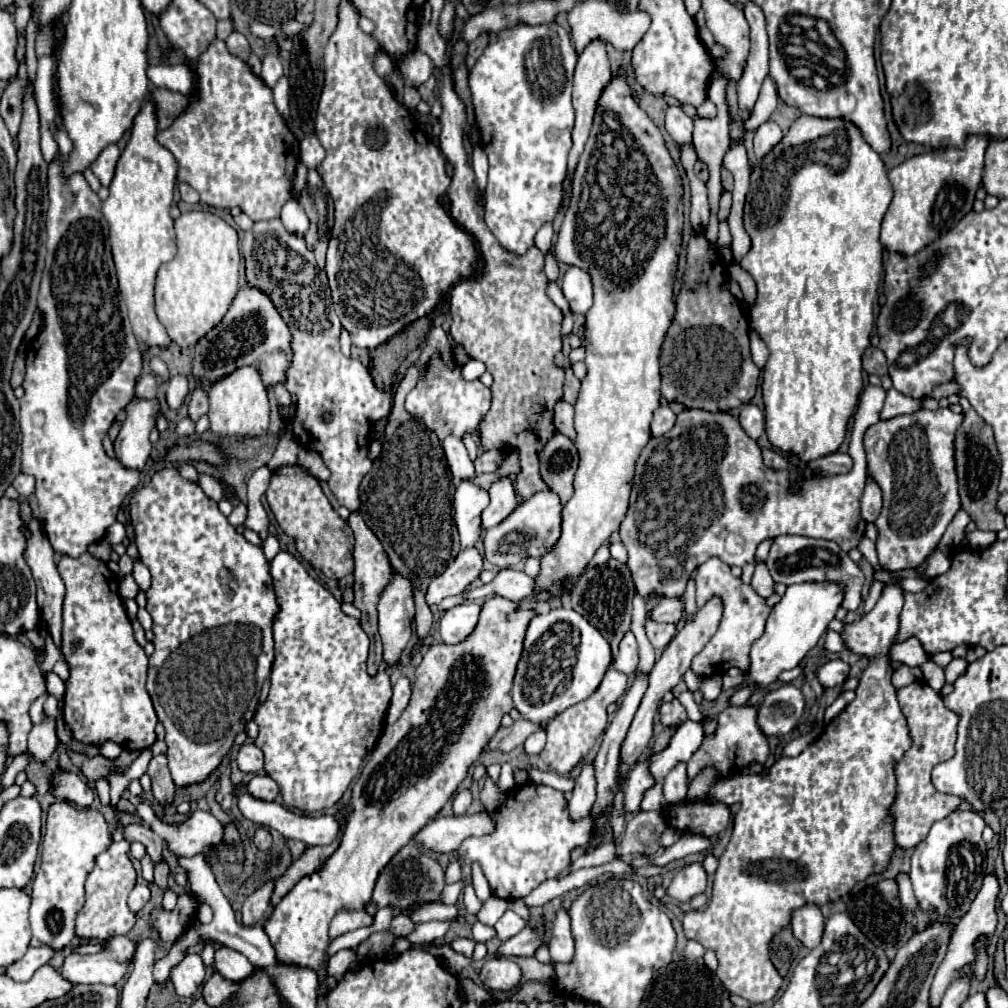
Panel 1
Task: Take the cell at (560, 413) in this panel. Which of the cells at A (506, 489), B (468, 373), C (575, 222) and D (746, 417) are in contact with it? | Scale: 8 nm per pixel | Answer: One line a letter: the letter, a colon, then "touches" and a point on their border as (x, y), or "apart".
A: apart
B: apart
C: touches (573, 423)
D: apart

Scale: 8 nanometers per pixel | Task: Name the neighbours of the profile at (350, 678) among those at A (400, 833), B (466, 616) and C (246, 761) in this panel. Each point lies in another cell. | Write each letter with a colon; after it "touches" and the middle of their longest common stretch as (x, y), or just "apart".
A: touches (378, 739)
B: apart
C: touches (261, 751)

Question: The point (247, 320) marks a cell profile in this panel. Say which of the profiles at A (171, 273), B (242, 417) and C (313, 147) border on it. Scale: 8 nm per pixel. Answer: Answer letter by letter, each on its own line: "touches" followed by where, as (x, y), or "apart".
A: touches (219, 322)
B: touches (239, 368)
C: apart

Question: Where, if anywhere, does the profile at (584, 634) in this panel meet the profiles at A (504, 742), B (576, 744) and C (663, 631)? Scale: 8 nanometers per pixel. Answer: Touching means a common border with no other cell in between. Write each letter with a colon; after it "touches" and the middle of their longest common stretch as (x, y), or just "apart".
A: touches (531, 721)
B: touches (579, 701)
C: apart

